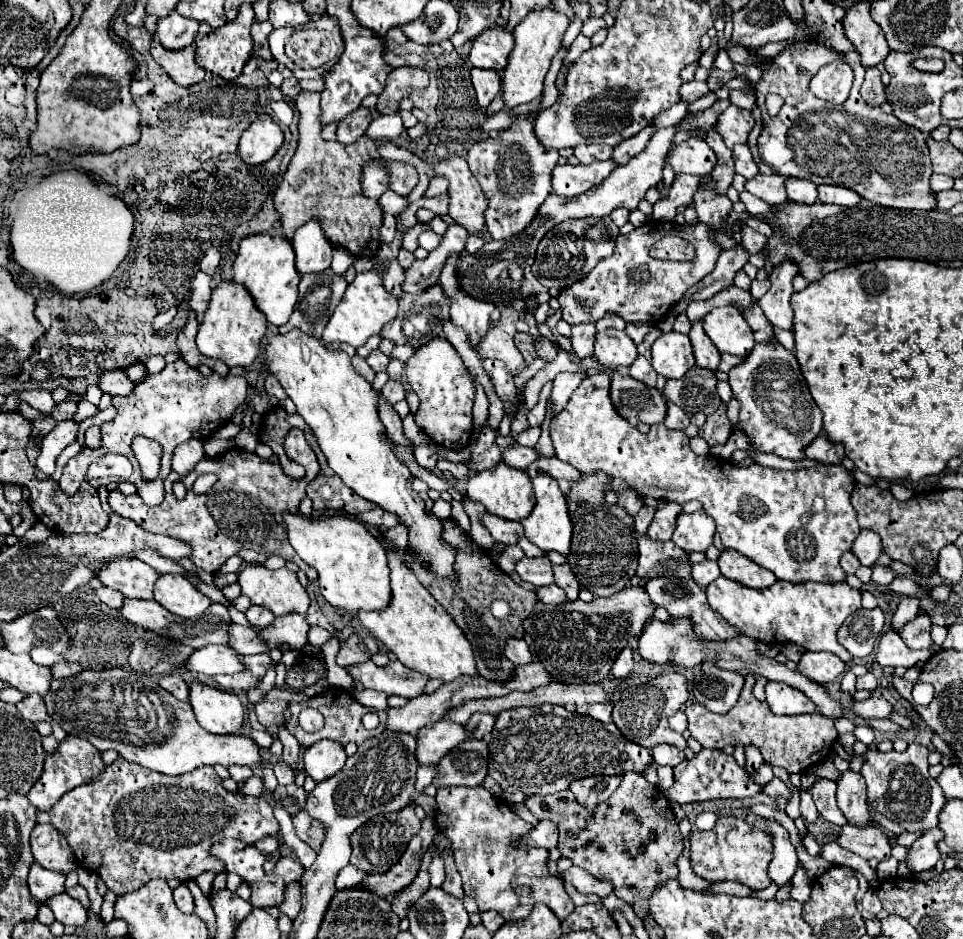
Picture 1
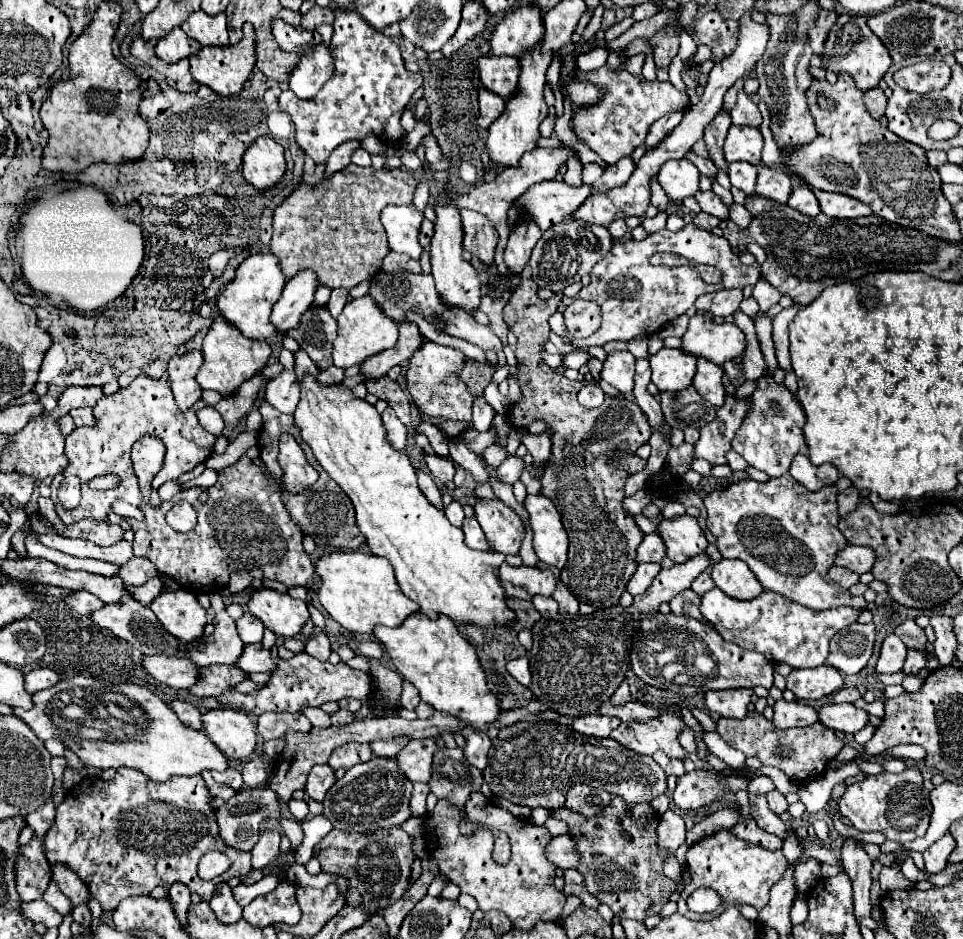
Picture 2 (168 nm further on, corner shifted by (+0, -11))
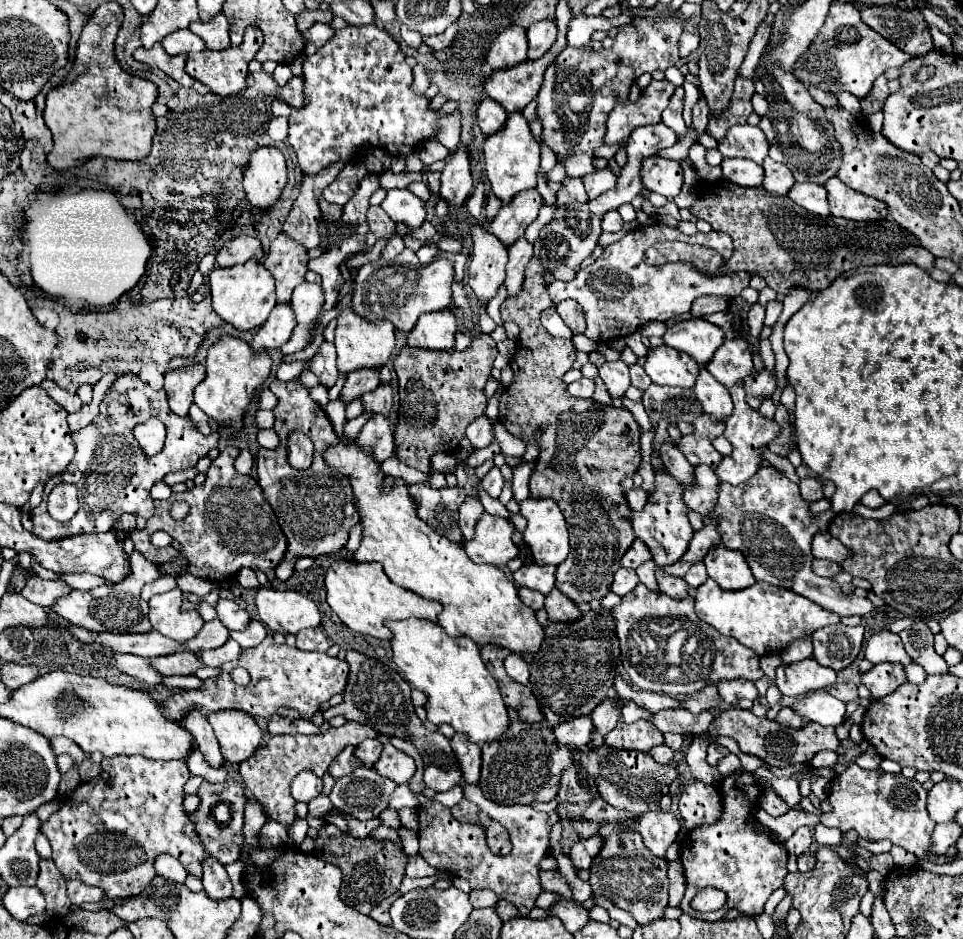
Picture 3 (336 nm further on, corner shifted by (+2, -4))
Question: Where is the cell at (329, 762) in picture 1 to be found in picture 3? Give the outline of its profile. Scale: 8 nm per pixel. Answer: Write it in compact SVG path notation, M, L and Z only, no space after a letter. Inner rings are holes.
M299 773L291 783L291 797L295 801L309 803L321 793L321 789L323 789L323 781L313 777L313 773Z

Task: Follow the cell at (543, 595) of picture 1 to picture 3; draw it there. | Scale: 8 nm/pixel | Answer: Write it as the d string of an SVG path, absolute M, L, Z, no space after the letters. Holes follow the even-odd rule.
M521 587L521 589L519 589L519 597L521 597L521 601L523 601L525 605L529 605L533 611L543 609L543 601L545 601L545 595L543 595L543 593L537 593L537 591L533 591L533 589Z

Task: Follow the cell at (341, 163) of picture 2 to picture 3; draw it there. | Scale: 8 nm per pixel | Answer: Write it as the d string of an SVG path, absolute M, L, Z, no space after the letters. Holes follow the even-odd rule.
M333 165L333 169L327 169L317 177L305 177L301 183L299 199L295 199L291 213L283 223L283 233L289 239L301 243L305 249L315 249L319 245L319 231L317 231L321 219L319 197L341 169L343 165Z

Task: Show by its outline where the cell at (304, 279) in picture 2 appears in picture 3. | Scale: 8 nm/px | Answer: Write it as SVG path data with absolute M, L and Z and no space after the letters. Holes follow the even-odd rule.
M275 305L269 319L257 329L257 333L253 337L253 343L251 343L253 351L279 349L283 343L289 341L289 337L293 333L293 325L297 325L297 323L295 323L295 317L293 317L293 311L289 309L289 305Z

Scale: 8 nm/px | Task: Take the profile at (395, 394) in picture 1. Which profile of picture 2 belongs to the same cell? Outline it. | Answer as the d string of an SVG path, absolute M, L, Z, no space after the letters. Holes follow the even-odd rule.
M391 406L385 408L385 412L381 414L383 424L387 428L387 436L391 440L391 444L395 444L395 448L403 450L405 448L405 440L407 440L407 428L403 426L403 422L399 422L395 410L391 410Z

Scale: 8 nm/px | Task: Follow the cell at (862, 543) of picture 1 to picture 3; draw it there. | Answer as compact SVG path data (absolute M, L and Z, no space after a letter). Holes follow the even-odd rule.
M827 531L815 533L813 543L811 543L811 551L813 551L815 559L827 557L829 561L835 561L835 563L841 563L849 555L849 549L845 549L835 537L829 537Z

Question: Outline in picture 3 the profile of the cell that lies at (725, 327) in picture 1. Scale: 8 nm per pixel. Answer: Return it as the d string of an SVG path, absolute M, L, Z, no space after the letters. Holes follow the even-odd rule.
M705 319L679 321L675 327L669 327L663 335L663 343L667 347L685 351L695 361L699 361L699 365L705 365L705 361L713 357L713 353L721 347L723 339L725 333Z

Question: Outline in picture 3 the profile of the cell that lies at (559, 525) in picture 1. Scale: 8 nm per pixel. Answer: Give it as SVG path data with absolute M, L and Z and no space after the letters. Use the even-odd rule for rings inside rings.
M529 497L529 499L521 501L521 515L527 519L527 527L523 531L523 541L531 549L533 563L537 563L537 565L559 565L559 563L563 563L567 559L567 555L569 555L569 531L567 531L565 517L563 517L561 509L557 507L557 503L553 499L537 499L537 501L533 501Z

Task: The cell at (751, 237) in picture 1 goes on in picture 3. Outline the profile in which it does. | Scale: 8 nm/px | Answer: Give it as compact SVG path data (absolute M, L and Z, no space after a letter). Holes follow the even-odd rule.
M655 223L639 225L629 231L623 239L603 249L603 255L589 267L579 269L575 279L569 283L553 281L547 285L553 303L557 305L563 299L575 299L585 315L587 331L585 337L593 341L619 339L637 331L647 321L665 321L673 319L691 309L691 303L701 295L721 295L727 299L737 297L745 287L749 287L749 273L727 273L721 277L705 277L698 269L687 262L665 263L659 267L647 265L643 253L653 244L667 241L687 241L689 244L705 245L721 253L723 261L729 261L733 253L733 243L727 233L709 231L688 236L678 228Z

